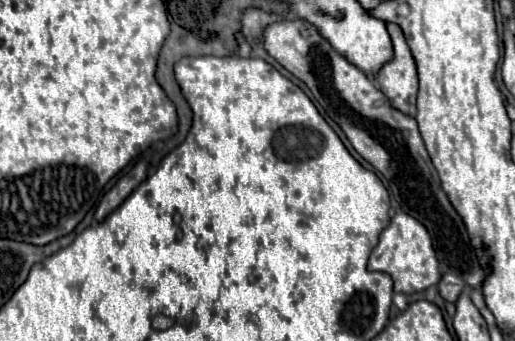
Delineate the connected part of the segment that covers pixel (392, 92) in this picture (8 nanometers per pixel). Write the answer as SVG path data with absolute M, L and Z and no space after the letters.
M388 23L388 33L394 45L394 59L386 63L378 75L380 91L390 99L390 103L398 111L414 117L416 115L416 91L418 91L416 63L406 45L406 39L402 37L402 29L398 29L398 25L394 23Z

